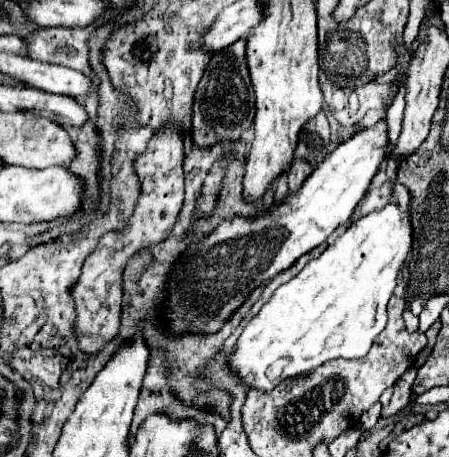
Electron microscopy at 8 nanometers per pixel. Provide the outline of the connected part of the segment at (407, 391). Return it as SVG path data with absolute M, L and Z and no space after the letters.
M411 366L394 385L394 392L388 405L383 406L381 417L389 417L407 406L411 400L411 386L415 381L417 371Z

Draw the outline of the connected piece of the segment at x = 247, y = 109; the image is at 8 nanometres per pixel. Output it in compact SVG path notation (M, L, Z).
M237 40L229 48L211 56L203 78L195 92L191 136L197 146L213 146L213 142L237 142L241 134L249 130L255 118L255 102L251 78L245 60L245 40Z

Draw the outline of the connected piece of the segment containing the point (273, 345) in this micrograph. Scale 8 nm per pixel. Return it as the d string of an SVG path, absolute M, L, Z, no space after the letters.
M387 204L379 212L371 212L353 222L333 246L319 258L311 260L295 278L279 286L271 300L263 304L259 314L241 332L233 354L227 358L231 374L239 378L245 388L271 392L279 382L307 374L313 368L335 358L363 358L377 334L387 324L387 302L393 296L395 280L411 252L411 222L403 218L399 206Z

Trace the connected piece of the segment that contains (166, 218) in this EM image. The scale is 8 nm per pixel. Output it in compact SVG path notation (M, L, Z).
M165 124L147 142L143 154L133 160L135 174L141 184L141 194L133 208L127 224L115 232L107 232L97 242L95 250L89 254L81 268L81 276L73 286L75 300L75 338L83 354L99 354L103 346L119 334L121 324L121 284L123 266L139 250L161 242L165 232L177 220L183 206L183 140L177 124Z

